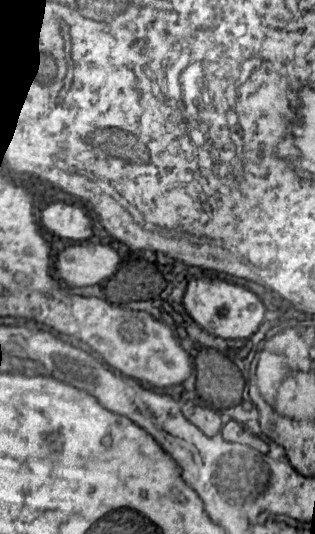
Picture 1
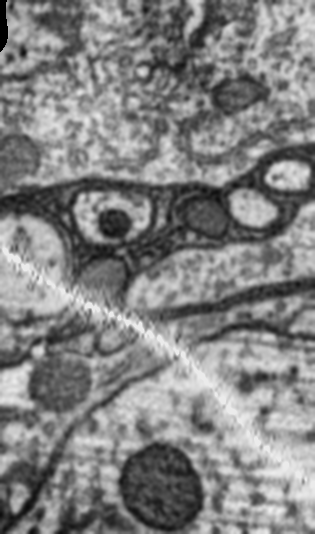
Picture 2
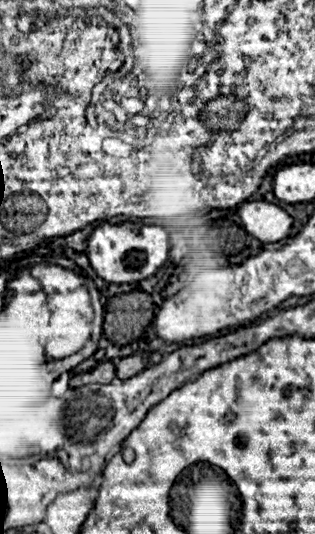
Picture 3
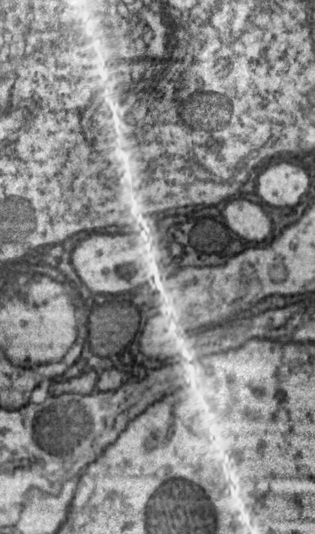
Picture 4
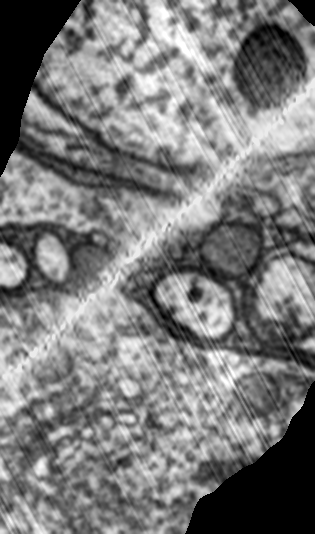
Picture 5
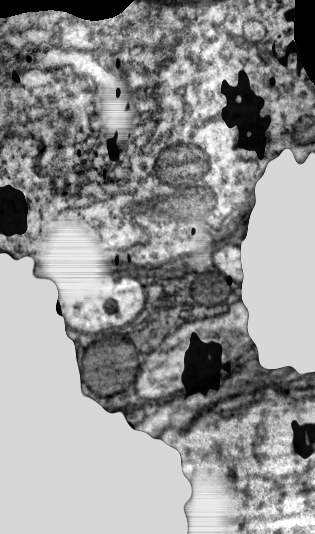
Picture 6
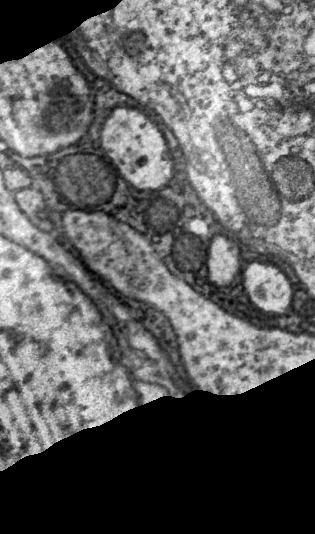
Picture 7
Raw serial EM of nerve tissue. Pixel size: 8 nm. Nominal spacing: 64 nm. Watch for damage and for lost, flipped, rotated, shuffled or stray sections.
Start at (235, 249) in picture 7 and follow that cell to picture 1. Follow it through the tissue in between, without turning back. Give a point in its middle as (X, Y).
(91, 264)

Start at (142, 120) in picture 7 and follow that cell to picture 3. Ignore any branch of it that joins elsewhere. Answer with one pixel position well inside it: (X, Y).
(123, 254)

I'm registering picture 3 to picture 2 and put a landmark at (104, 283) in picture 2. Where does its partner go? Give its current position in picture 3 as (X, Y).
(135, 321)

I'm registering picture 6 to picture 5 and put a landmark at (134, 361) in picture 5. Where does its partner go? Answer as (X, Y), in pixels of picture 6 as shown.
(115, 221)

